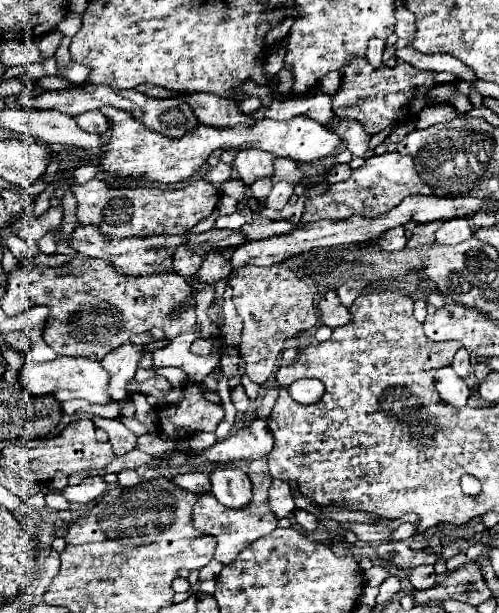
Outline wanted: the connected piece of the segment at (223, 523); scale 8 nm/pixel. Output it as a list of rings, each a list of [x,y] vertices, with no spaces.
[[[257,459],[257,463],[249,465],[249,479],[253,485],[253,497],[245,509],[231,511],[231,509],[221,505],[213,493],[203,493],[203,495],[199,495],[198,502],[195,503],[192,511],[193,526],[196,530],[219,537],[219,545],[215,549],[215,559],[223,565],[231,565],[231,561],[235,561],[237,553],[241,553],[253,541],[271,533],[277,527],[277,517],[273,515],[273,511],[269,509],[269,503],[267,503],[267,491],[271,487],[271,475],[267,469],[267,459]]]

